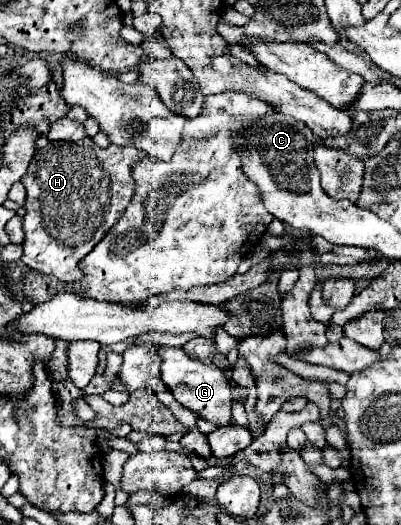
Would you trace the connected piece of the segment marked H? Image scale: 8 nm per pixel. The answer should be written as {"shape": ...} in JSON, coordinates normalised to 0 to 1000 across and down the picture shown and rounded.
{"shape":[[[229,263],[200,270],[120,270],[95,286],[55,339],[65,354],[70,400],[60,411],[60,488],[55,499],[155,537],[200,537],[195,499],[254,457],[294,423],[334,370],[329,312],[354,301],[354,286],[269,278],[244,282]]]}

